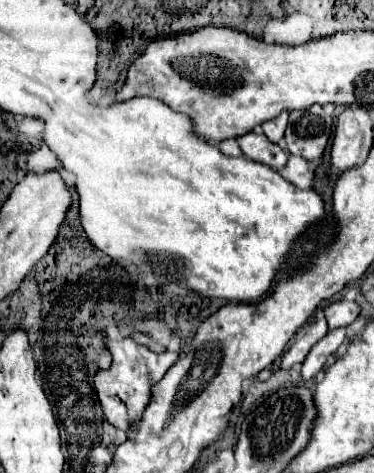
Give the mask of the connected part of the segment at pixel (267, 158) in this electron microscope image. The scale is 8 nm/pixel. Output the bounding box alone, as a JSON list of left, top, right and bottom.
[237,131,287,169]

